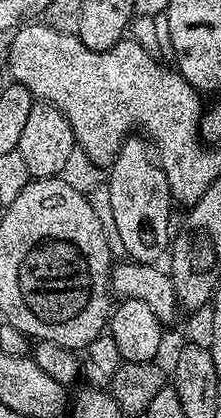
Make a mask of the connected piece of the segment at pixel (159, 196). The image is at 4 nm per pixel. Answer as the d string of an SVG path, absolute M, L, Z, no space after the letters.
M131 134L120 146L116 158L108 166L110 181L105 181L112 206L112 218L124 242L124 253L138 264L153 264L167 255L172 243L170 204L172 197L162 165L152 155L152 148L141 135Z

